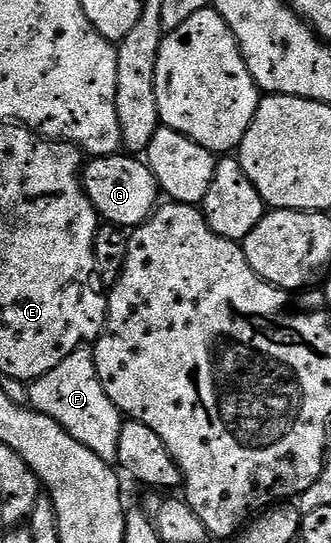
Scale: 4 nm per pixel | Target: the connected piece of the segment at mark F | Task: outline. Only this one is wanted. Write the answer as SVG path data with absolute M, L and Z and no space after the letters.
M88 346L80 347L78 351L71 353L71 357L59 361L59 365L51 369L51 373L32 380L28 387L27 403L32 410L54 419L75 441L89 447L91 453L98 455L105 463L116 464L123 416L111 397L103 393L93 353Z

